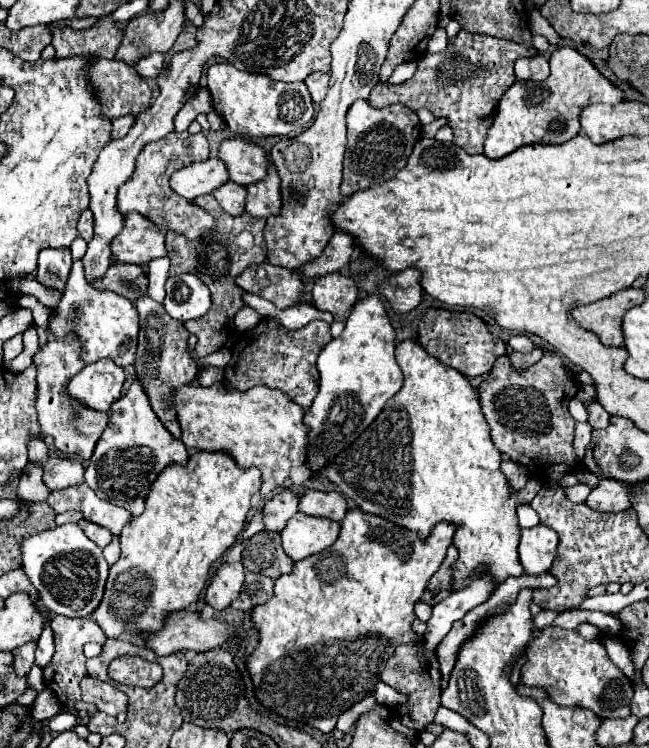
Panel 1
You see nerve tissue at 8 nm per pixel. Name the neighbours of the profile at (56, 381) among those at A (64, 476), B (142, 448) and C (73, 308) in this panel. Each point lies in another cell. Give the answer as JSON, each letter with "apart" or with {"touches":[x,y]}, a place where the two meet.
{"A":{"touches":[79,458]},"B":{"touches":[100,435]},"C":{"touches":[77,337]}}

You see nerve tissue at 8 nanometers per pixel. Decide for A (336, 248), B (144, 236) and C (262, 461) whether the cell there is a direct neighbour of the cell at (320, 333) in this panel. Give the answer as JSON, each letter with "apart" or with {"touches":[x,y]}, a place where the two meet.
{"A":"apart","B":"apart","C":{"touches":[269,387]}}

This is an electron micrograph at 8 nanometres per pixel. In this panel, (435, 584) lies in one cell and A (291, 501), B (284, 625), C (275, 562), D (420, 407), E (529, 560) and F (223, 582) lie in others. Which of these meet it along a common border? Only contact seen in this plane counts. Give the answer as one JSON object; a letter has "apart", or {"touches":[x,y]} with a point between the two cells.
{"A":"apart","B":{"touches":[435,571]},"C":"apart","D":{"touches":[452,566]},"E":"apart","F":"apart"}

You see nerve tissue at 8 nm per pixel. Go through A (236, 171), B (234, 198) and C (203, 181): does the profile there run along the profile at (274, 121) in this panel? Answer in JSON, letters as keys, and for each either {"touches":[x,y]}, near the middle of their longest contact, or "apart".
{"A":{"touches":[242,137]},"B":"apart","C":"apart"}

